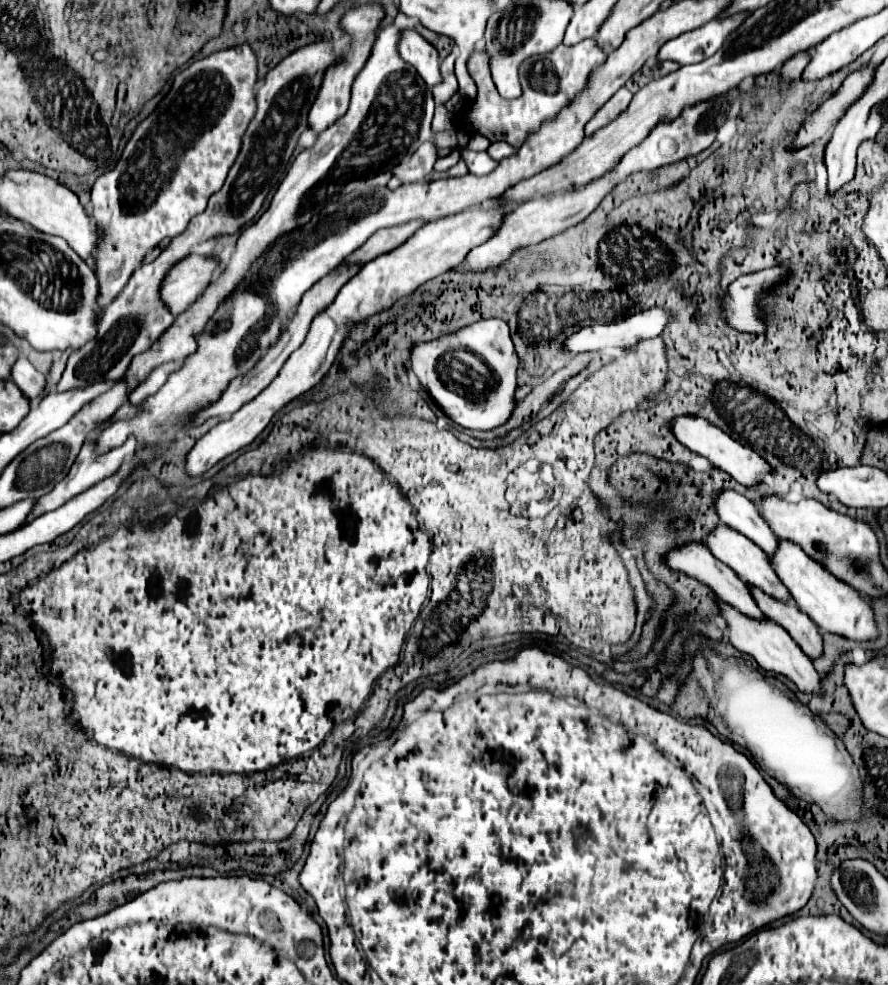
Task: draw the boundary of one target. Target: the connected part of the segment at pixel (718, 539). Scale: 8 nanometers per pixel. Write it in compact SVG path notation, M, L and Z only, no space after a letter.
M717 524L705 538L709 550L713 552L713 556L717 560L721 560L723 564L731 566L731 570L735 574L739 574L739 578L743 578L743 582L749 582L757 588L761 588L765 594L773 596L773 598L779 598L779 600L785 600L785 602L791 602L791 596L787 592L787 588L783 586L783 582L777 578L777 574L773 572L773 568L769 566L769 560L767 560L767 554L755 544L751 542L747 536L731 530L729 526L723 526L723 524Z

